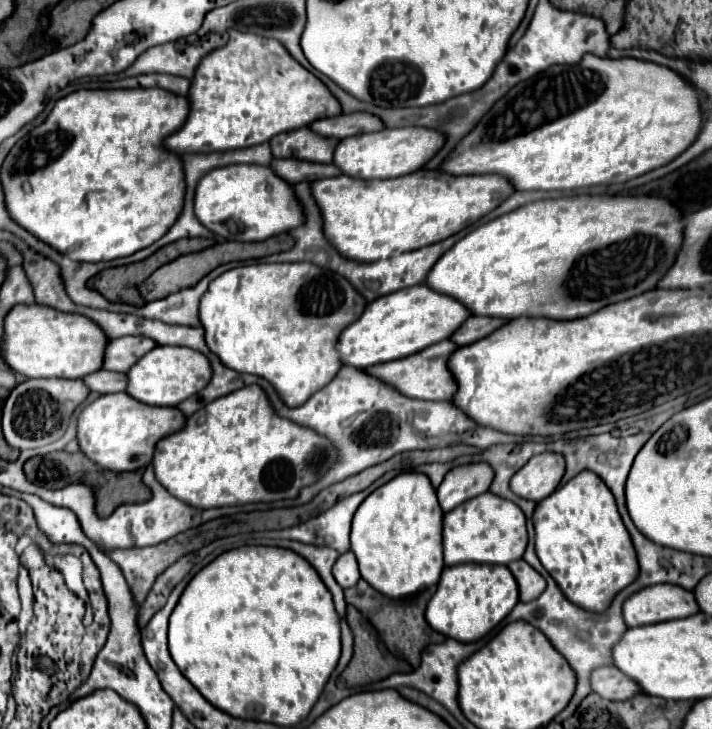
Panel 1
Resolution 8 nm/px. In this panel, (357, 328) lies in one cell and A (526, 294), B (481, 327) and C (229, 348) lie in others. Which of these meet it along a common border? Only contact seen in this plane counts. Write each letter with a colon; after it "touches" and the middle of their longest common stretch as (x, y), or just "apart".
A: touches (449, 296)
B: touches (460, 326)
C: touches (341, 333)

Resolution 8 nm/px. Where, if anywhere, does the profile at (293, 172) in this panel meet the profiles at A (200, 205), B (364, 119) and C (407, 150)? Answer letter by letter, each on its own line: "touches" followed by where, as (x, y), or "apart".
A: touches (278, 176)
B: apart
C: touches (338, 167)

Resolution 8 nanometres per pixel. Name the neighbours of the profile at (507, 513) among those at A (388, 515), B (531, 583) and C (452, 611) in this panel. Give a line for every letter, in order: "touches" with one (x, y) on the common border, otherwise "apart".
A: touches (442, 540)
B: touches (514, 560)
C: touches (477, 563)

